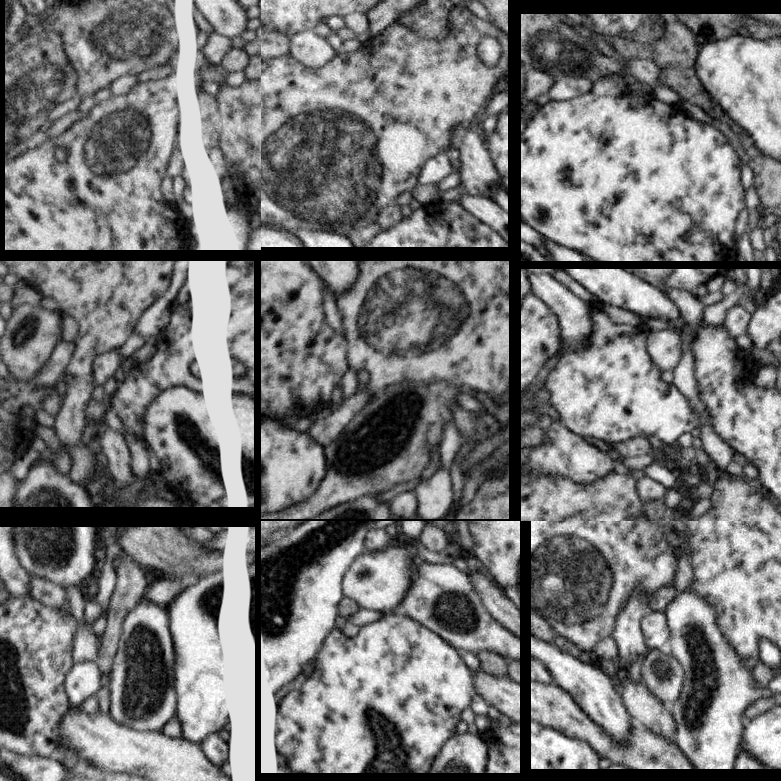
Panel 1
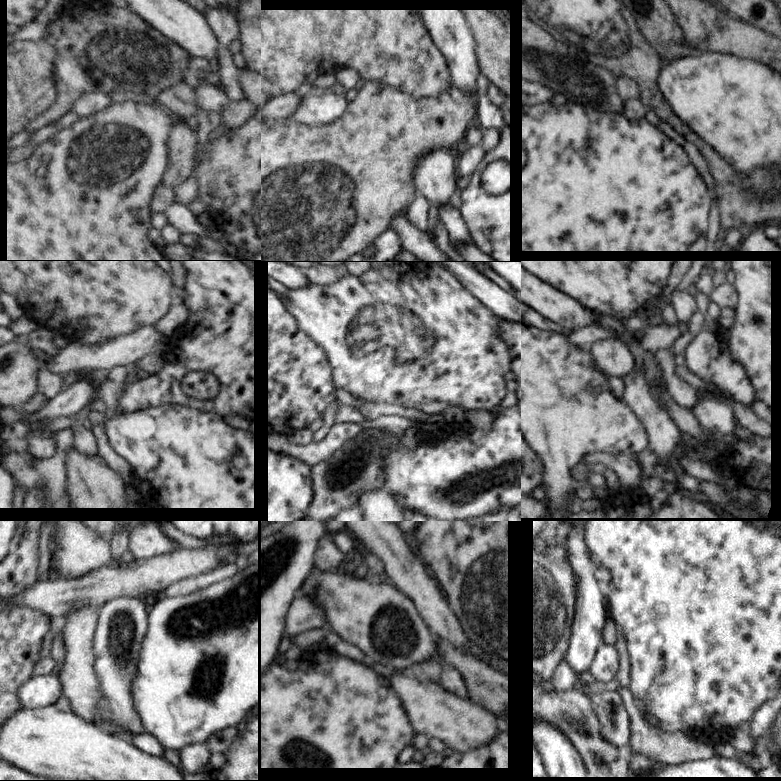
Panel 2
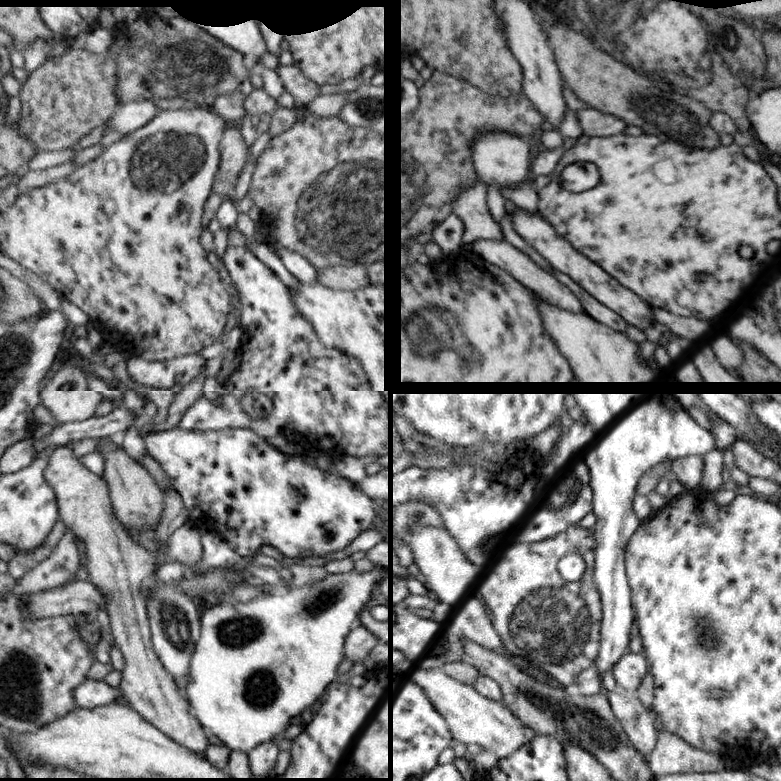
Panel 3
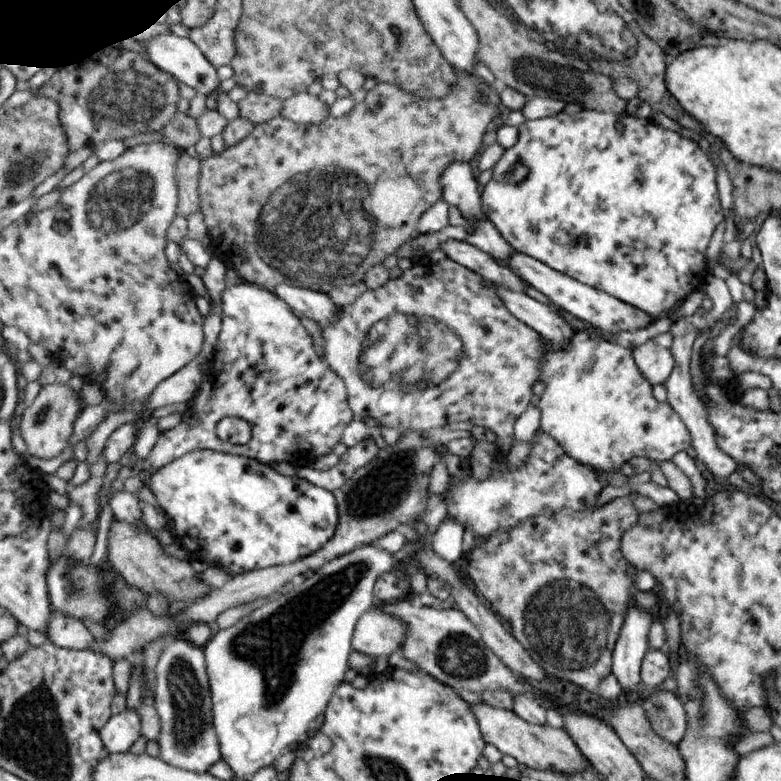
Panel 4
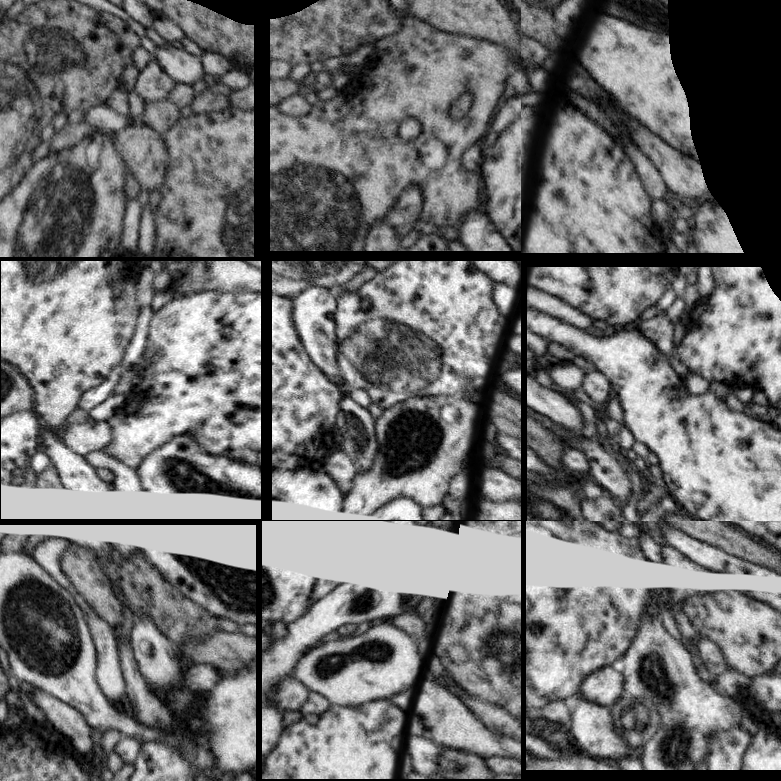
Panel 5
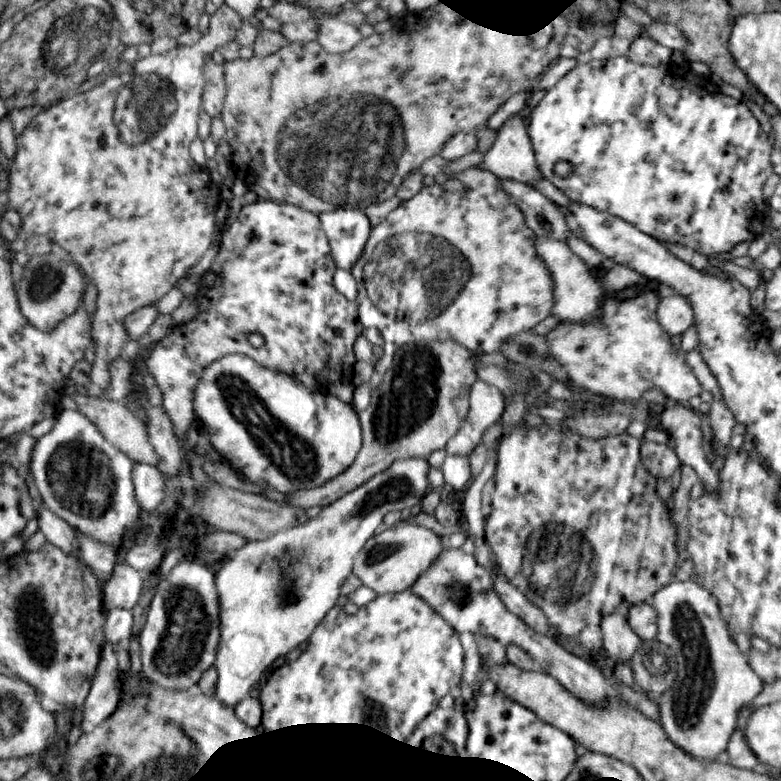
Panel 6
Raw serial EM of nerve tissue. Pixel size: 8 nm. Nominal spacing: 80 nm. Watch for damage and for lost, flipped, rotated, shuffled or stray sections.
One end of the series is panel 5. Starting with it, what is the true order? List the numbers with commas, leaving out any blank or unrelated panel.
5, 6, 1, 4, 2, 3

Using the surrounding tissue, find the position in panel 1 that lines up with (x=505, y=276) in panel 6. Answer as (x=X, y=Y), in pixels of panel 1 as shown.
(x=502, y=309)

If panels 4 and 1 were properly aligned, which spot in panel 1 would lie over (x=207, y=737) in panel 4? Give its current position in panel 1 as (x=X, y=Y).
(x=159, y=695)

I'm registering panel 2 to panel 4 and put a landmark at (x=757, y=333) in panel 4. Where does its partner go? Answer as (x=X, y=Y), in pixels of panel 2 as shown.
(x=723, y=345)

